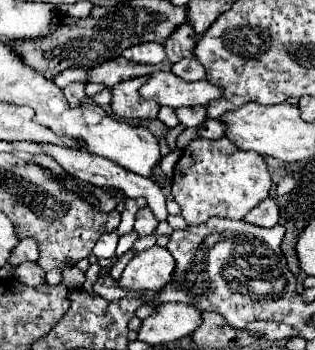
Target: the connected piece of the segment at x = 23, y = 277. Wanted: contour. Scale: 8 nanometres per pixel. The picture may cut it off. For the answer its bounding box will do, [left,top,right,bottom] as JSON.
[13,262,45,286]

